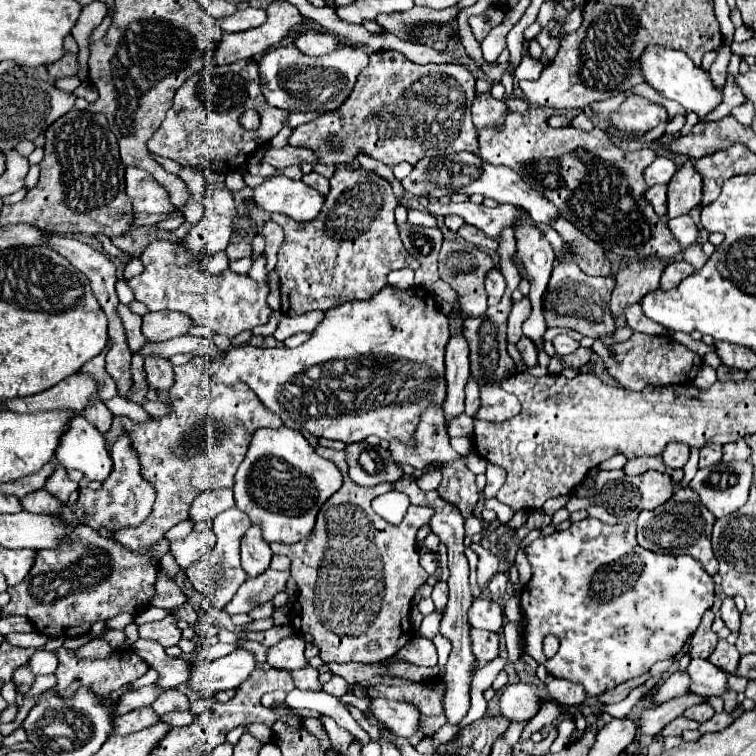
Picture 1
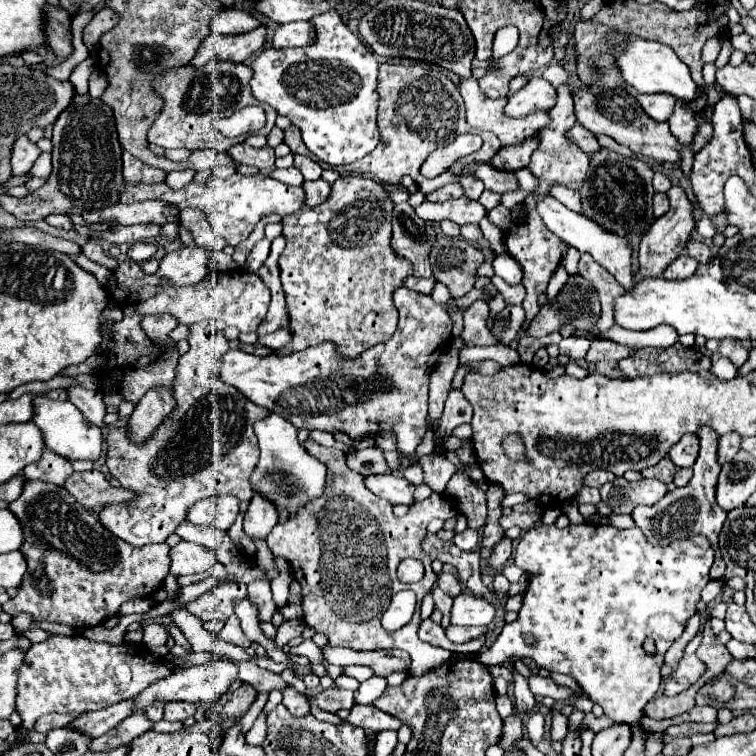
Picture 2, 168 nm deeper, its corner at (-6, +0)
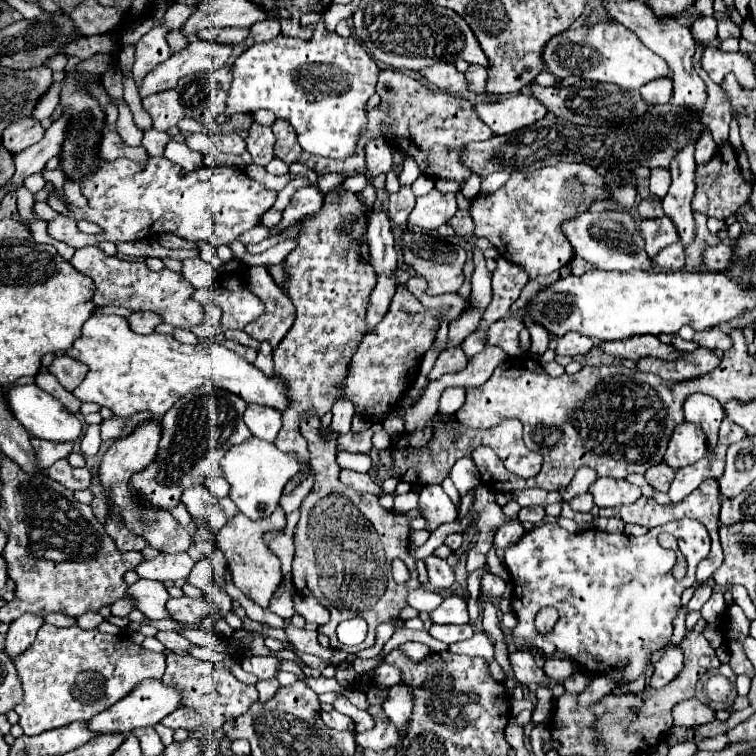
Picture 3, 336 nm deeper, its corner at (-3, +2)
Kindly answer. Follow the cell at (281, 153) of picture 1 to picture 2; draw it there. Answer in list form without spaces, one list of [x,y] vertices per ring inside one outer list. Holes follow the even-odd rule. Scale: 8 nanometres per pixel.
[[[246,142],[234,144],[234,148],[228,148],[228,154],[232,160],[242,162],[246,166],[254,166],[258,170],[270,170],[274,168],[274,150],[264,146],[264,148],[252,148]]]

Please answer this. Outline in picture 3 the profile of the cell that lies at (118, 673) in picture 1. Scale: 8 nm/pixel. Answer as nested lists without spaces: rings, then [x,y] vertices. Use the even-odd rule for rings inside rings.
[[[43,624],[33,646],[13,664],[23,684],[23,700],[13,710],[19,714],[23,734],[37,736],[73,720],[91,720],[121,700],[143,678],[161,679],[166,655],[145,650],[127,634],[101,634],[99,630],[81,630],[77,624],[69,628]]]

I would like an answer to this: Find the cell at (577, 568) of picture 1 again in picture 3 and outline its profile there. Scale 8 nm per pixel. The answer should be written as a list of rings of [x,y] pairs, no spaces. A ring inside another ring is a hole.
[[[691,518],[651,528],[643,536],[609,534],[597,528],[573,534],[551,522],[535,526],[519,542],[505,550],[505,566],[511,572],[513,580],[511,606],[519,620],[517,626],[511,630],[511,638],[519,644],[521,650],[531,650],[541,656],[567,654],[581,670],[589,674],[609,674],[613,680],[635,682],[647,672],[651,654],[669,644],[673,634],[673,620],[681,608],[681,592],[695,582],[697,566],[709,556],[709,550],[709,532],[701,522]],[[661,532],[673,534],[679,542],[679,550],[687,558],[687,576],[681,582],[677,582],[671,574],[675,566],[675,552],[661,548],[657,542],[657,536]],[[545,606],[557,608],[559,620],[551,632],[539,634],[535,628],[535,614]],[[623,660],[629,664],[625,668],[619,668]]]

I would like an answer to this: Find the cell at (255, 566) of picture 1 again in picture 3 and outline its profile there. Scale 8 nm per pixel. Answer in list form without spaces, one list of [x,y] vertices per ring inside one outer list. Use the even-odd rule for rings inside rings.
[[[249,438],[249,442],[233,446],[233,450],[221,458],[221,470],[231,484],[231,500],[237,504],[237,508],[249,520],[261,520],[279,506],[283,486],[291,476],[297,474],[297,460],[277,450],[275,444],[261,442],[259,438]]]

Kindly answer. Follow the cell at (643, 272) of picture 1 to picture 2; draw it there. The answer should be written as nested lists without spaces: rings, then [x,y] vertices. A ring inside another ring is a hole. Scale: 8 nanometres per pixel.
[[[674,184],[666,194],[668,194],[668,200],[670,200],[670,210],[668,210],[664,216],[656,218],[656,220],[652,222],[652,228],[648,228],[648,232],[642,236],[640,250],[638,250],[640,270],[638,270],[636,278],[634,278],[634,282],[640,280],[640,278],[646,278],[646,276],[662,276],[664,268],[666,268],[672,260],[676,260],[676,256],[682,252],[682,248],[684,248],[684,244],[686,244],[690,232],[694,230],[692,204],[690,204],[690,200],[686,198],[684,190]]]

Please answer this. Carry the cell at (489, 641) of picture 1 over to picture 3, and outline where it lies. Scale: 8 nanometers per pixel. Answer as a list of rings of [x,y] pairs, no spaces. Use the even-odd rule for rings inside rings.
[[[433,624],[429,628],[429,634],[445,644],[455,644],[455,642],[461,642],[461,640],[469,640],[473,636],[473,628],[471,624],[463,624],[463,626],[455,626],[455,624],[445,624],[445,626],[439,626],[439,624]]]

